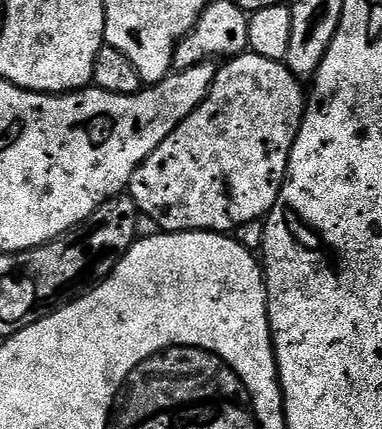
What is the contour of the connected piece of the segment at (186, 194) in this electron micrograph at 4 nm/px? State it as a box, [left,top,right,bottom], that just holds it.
[126,51,306,234]

